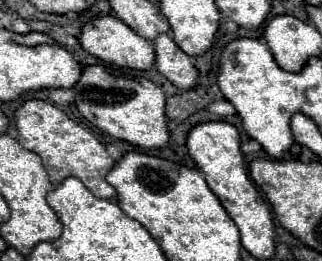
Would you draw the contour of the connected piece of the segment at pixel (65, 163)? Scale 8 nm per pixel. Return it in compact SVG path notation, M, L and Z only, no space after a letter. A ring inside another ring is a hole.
M26 101L16 111L16 127L18 127L18 143L34 151L50 177L52 185L60 185L66 177L80 179L96 197L100 199L116 199L116 189L106 183L106 173L114 167L112 157L104 149L104 145L84 127L74 123L64 111L46 103L46 101Z

